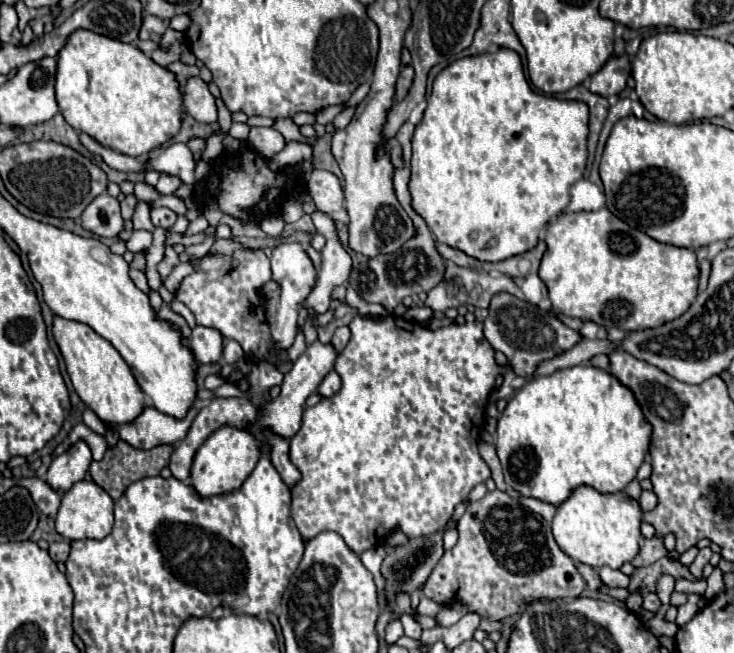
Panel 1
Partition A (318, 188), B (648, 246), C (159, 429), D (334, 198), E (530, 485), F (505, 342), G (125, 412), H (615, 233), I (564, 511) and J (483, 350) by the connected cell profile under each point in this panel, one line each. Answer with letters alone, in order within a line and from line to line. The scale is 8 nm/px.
A D
B H
C
E
F
G
I
J

